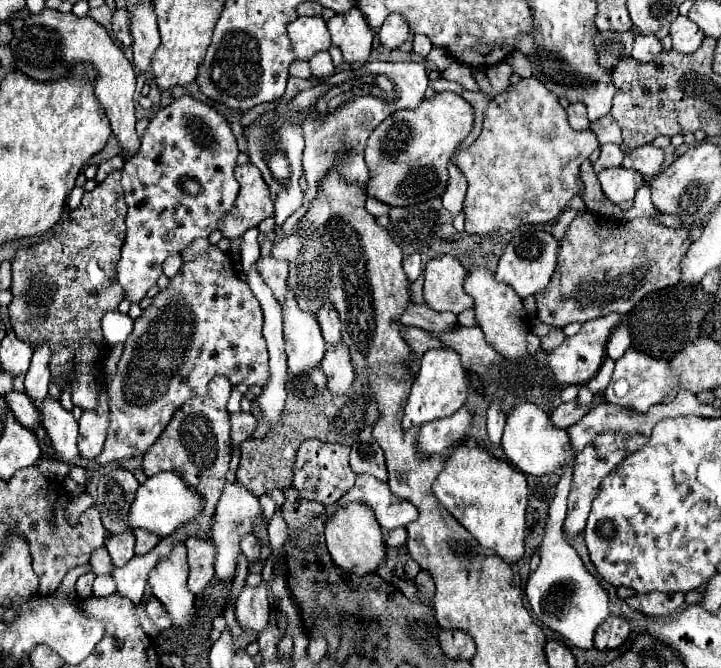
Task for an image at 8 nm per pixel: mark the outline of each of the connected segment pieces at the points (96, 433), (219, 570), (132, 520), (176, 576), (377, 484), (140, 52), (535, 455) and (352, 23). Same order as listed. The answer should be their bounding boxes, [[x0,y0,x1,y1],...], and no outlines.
[[79,390,109,458],[211,484,261,578],[127,472,201,538],[147,542,195,626],[335,474,419,532],[129,2,161,72],[501,402,569,476],[327,8,373,64]]

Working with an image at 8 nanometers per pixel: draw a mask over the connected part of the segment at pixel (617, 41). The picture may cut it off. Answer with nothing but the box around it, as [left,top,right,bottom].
[595,32,633,70]

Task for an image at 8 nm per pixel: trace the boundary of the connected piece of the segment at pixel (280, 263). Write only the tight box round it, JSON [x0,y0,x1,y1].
[257,254,289,302]

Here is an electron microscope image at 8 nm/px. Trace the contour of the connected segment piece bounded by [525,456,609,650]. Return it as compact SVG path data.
M571 456L565 466L561 480L557 484L553 502L547 512L547 526L545 526L545 538L541 542L541 562L539 568L529 576L525 584L525 596L529 600L531 610L535 616L549 626L553 632L561 634L569 644L589 650L593 648L593 634L609 616L609 596L597 582L597 578L585 568L583 560L577 556L575 548L567 544L563 538L563 520L567 512L567 494L571 484L571 474L575 466L575 456Z

